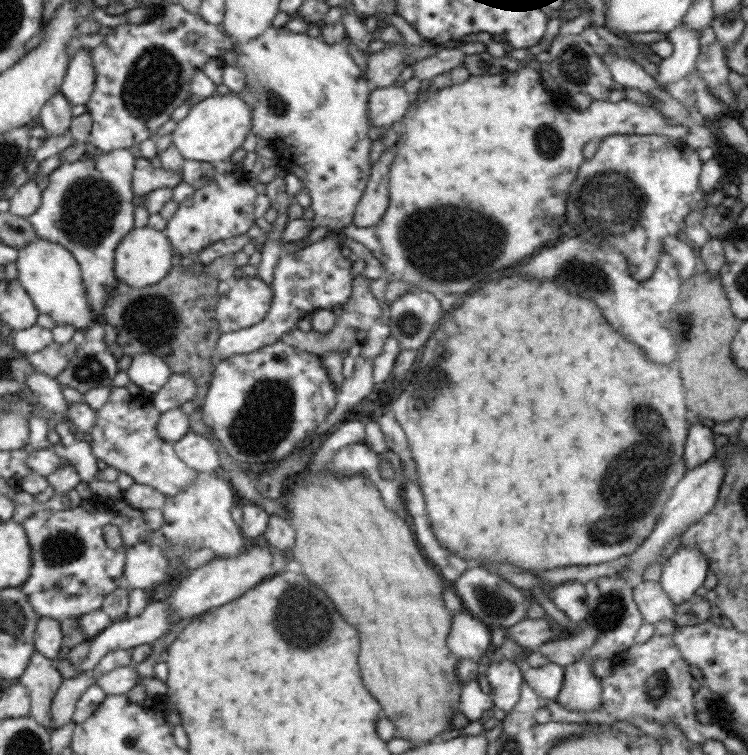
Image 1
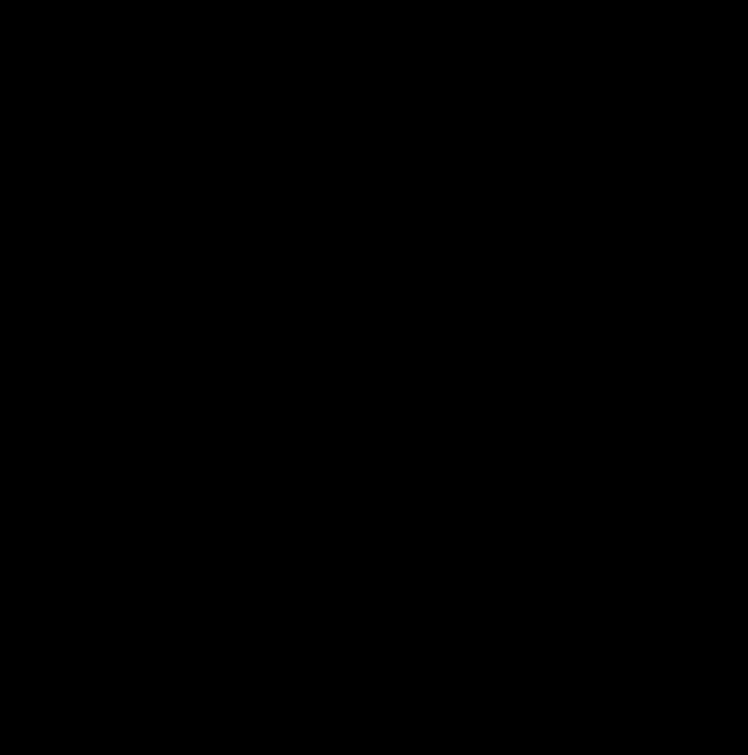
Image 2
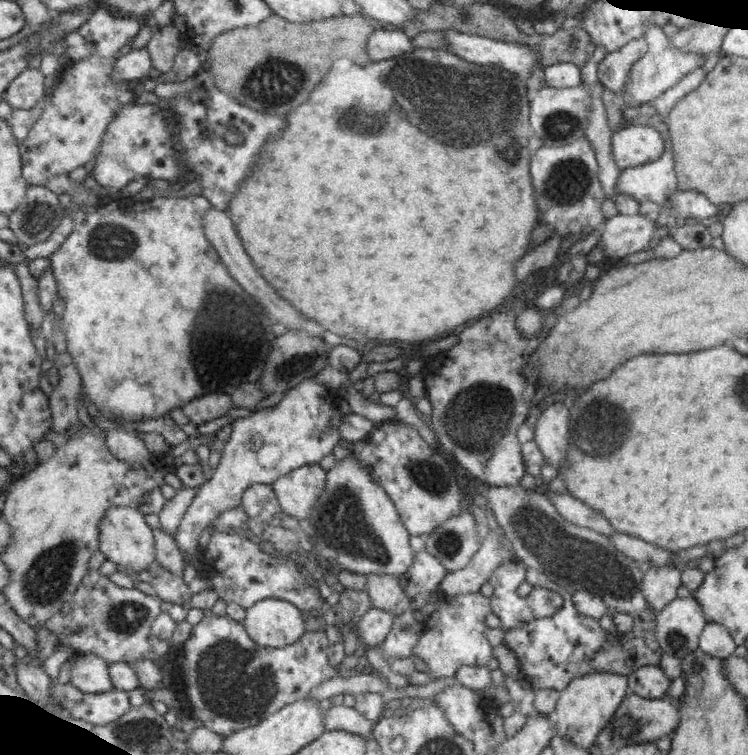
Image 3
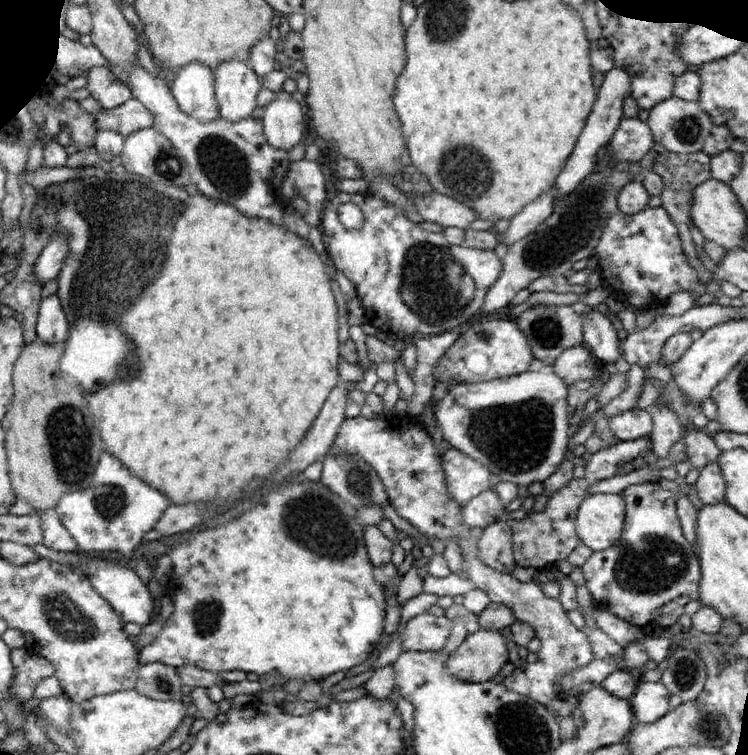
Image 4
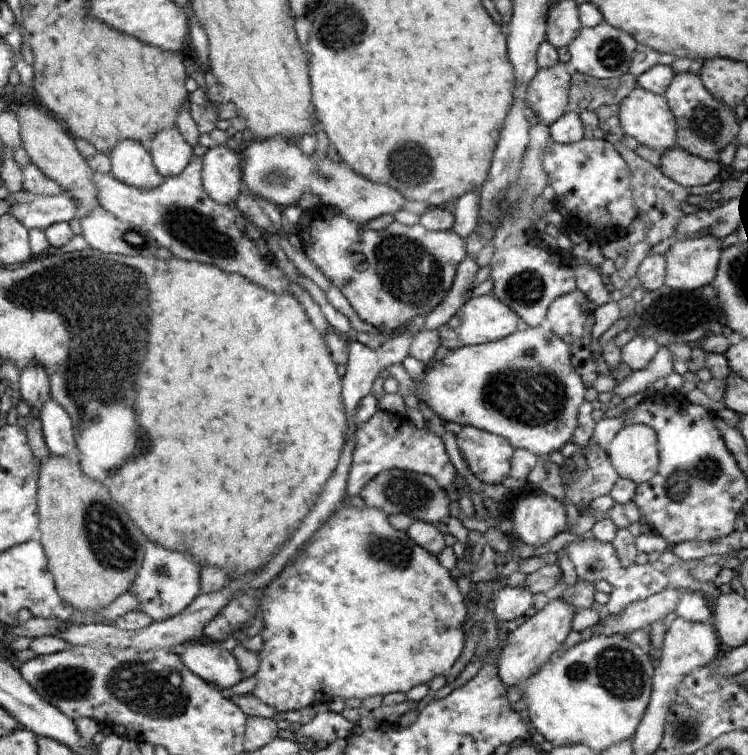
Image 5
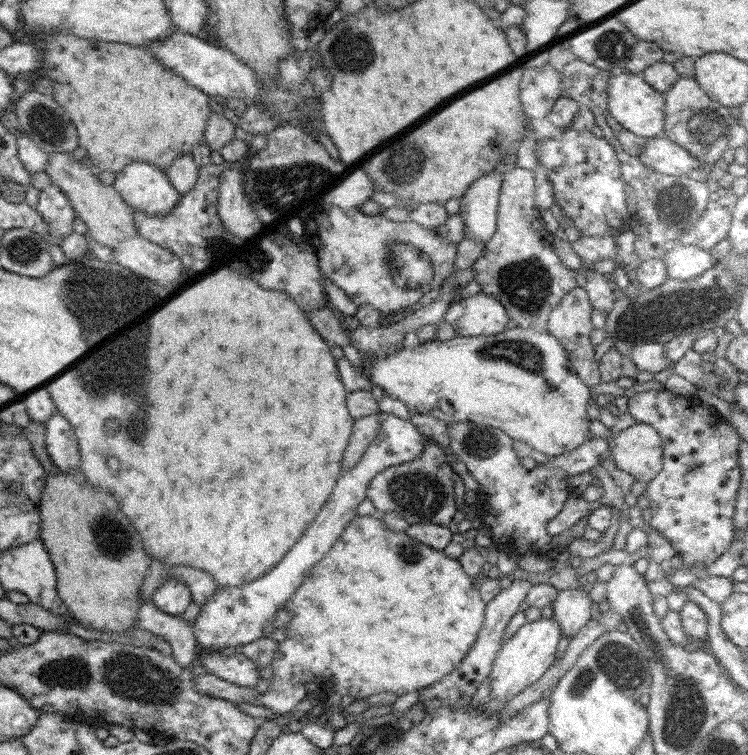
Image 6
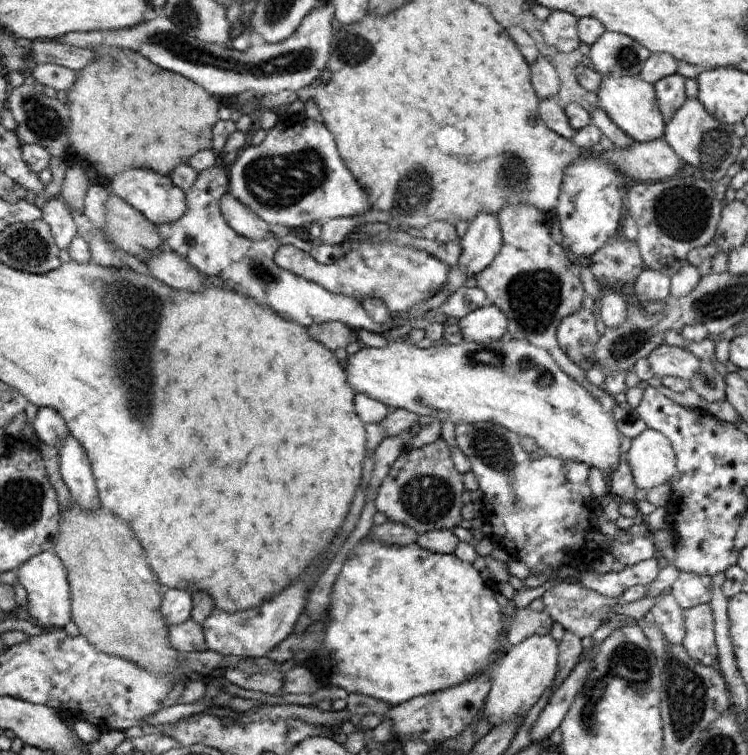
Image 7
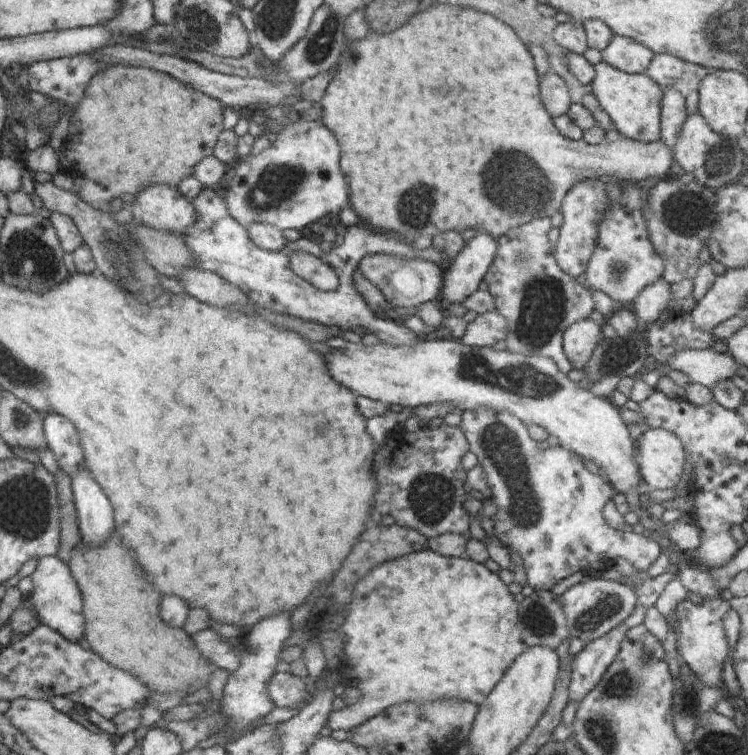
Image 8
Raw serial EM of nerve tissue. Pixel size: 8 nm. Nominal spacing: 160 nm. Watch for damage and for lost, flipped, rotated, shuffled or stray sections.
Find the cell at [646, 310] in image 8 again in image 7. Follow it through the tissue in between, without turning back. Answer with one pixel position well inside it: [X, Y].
[652, 286]

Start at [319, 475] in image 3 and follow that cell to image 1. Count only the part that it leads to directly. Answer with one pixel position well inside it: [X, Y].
[249, 298]

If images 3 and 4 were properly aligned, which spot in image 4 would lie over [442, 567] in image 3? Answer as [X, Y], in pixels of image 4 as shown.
[573, 344]

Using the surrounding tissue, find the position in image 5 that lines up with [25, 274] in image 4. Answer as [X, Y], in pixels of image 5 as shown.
[10, 377]

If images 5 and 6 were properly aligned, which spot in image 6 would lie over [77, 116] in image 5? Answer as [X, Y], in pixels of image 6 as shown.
[81, 123]

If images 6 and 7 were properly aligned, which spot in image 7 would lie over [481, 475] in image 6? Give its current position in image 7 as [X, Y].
[483, 478]

